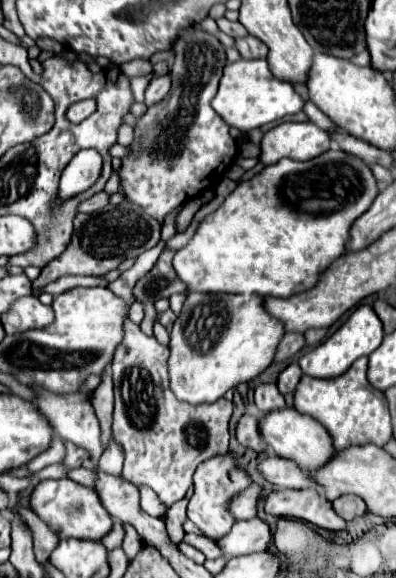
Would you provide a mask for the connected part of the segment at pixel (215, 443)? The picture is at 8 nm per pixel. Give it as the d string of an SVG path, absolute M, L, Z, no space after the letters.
M128 317L124 319L124 339L114 351L112 359L112 375L114 375L114 423L112 431L116 441L126 451L122 477L132 481L134 485L152 487L160 501L170 507L172 503L184 499L186 491L194 485L194 473L200 463L226 455L228 453L228 421L232 415L232 403L226 399L218 399L216 403L204 405L186 405L174 397L168 387L168 347L158 343L154 337L146 337L138 325L134 325Z

